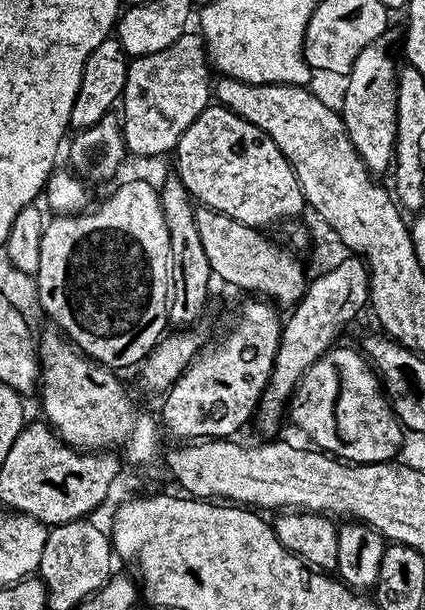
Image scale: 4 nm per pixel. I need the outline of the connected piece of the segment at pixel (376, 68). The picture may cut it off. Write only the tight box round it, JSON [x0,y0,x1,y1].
[341,37,397,176]

